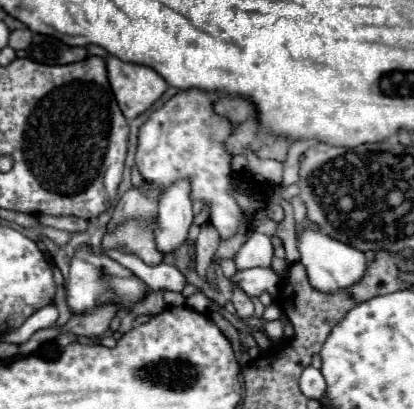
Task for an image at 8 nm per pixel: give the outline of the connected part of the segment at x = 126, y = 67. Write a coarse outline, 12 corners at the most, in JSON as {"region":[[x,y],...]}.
{"region":[[108,56],[118,106],[128,120],[168,88],[150,66]]}

